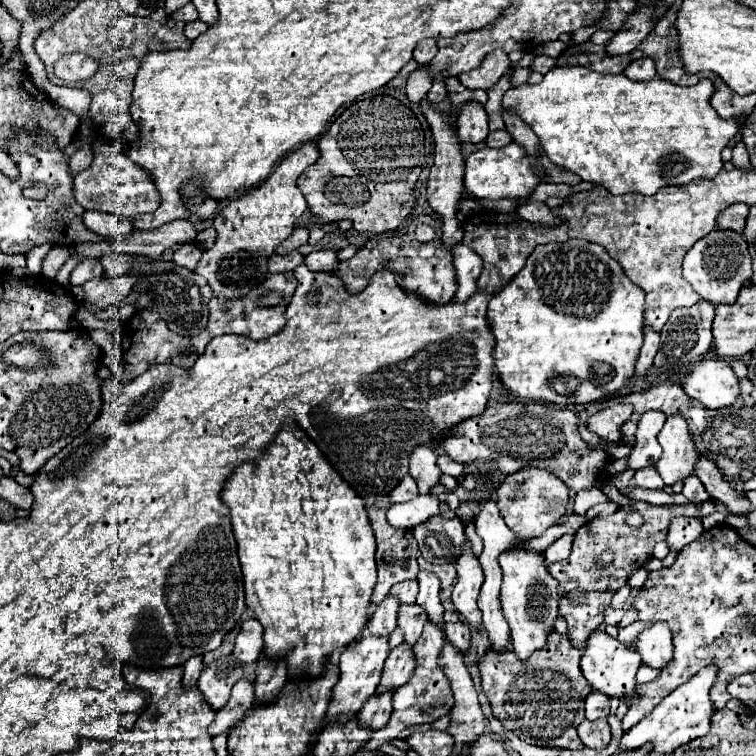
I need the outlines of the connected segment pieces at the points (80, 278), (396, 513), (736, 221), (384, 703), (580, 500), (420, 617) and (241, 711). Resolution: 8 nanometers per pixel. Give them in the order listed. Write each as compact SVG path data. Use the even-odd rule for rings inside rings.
M89 258L87 262L81 262L81 266L77 266L77 270L73 270L73 274L71 274L71 284L73 284L73 286L81 286L81 284L85 284L87 280L101 278L101 276L103 276L101 262L97 262L95 258Z
M417 494L417 498L409 502L391 504L391 508L387 510L387 522L399 528L413 528L437 514L441 514L439 498L433 494L425 494L425 496Z
M731 204L727 206L719 218L717 218L717 226L719 230L735 230L735 232L743 232L745 228L745 220L749 214L749 206L747 204Z
M387 690L385 694L373 694L365 702L363 710L359 712L361 726L373 728L373 730L383 728L391 716L391 696L393 696L391 690Z
M599 488L581 490L581 492L577 492L577 496L575 496L573 512L575 512L575 514L585 514L591 506L604 503L605 500L607 500L607 496L605 496Z
M413 604L413 606L399 606L397 618L399 618L397 624L405 632L405 642L409 646L413 646L419 640L421 630L423 630L423 624L427 620L425 610L421 610L421 606L417 606L417 604Z
M243 676L233 686L229 702L217 712L215 722L209 726L209 734L211 736L227 734L233 726L237 726L237 722L241 722L243 718L247 718L255 710L255 696L253 696L253 692L255 692L253 682L249 682Z

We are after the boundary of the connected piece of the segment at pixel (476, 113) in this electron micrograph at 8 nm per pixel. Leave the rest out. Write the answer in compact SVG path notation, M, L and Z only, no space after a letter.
M469 102L461 110L461 114L457 118L457 134L459 134L461 142L469 142L469 144L479 144L487 138L489 122L487 122L487 114L481 104Z

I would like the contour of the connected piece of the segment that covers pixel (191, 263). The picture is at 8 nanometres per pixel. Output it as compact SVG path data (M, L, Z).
M181 244L173 254L173 262L189 270L195 270L199 260L201 260L201 250L195 244Z

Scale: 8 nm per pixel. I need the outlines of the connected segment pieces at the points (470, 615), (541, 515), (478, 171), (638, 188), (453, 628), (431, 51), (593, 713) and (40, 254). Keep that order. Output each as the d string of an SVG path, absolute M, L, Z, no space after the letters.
M467 542L461 558L457 560L457 584L453 588L453 604L471 628L481 626L481 610L477 606L481 584L483 570L477 556L471 550L471 544Z
M535 468L519 470L517 474L509 474L505 482L501 482L501 486L497 488L497 506L501 510L501 516L519 540L537 538L547 528L555 526L559 518L567 512L567 502L569 488L563 486L563 482L557 476L549 474L547 470Z
M515 142L493 150L493 148L481 148L473 154L469 154L469 158L465 160L465 176L463 176L463 184L465 184L465 192L475 196L475 198L487 198L487 200L503 200L503 198L527 198L535 186L541 182L535 174L533 174L533 158L525 156L525 150L521 146L517 146Z
M555 66L553 70L549 70L545 74L545 78L539 82L539 84L521 84L517 88L509 88L505 94L503 94L503 110L507 112L513 112L517 114L525 124L531 126L531 130L539 136L541 140L541 146L545 150L545 156L555 164L555 166L561 166L565 170L571 170L575 174L579 174L583 180L589 180L589 182L595 182L599 186L605 186L611 194L627 194L627 192L639 192L639 194L655 194L659 188L663 186L675 186L675 184L685 184L685 182L691 182L695 178L713 178L717 174L717 170L723 168L723 162L721 162L721 150L729 144L729 140L739 132L739 126L735 120L723 120L723 118L717 118L715 110L711 108L709 100L711 100L711 94L713 94L713 82L709 78L703 78L699 80L699 84L695 86L679 86L679 84L673 84L669 80L663 80L663 78L653 78L649 82L633 82L629 80L625 74L599 74L599 72L593 72L591 68L587 66L573 66L573 68L559 68Z
M455 622L455 624L445 624L445 636L447 640L457 646L457 650L461 650L461 654L465 654L465 650L469 648L469 626L465 622Z
M421 40L413 52L413 58L419 62L419 64L429 64L431 58L437 54L437 44L435 40Z
M593 690L585 698L585 716L587 716L587 720L605 718L609 714L609 702L611 702L611 698L607 694L601 694L599 690Z
M43 244L32 248L26 254L26 271L29 275L39 275L41 273L42 261L46 254L51 250L49 244Z

